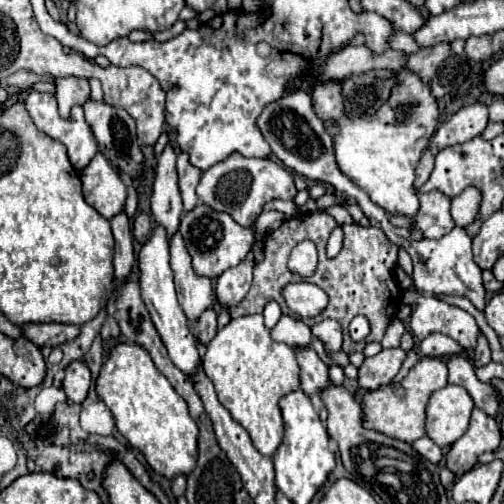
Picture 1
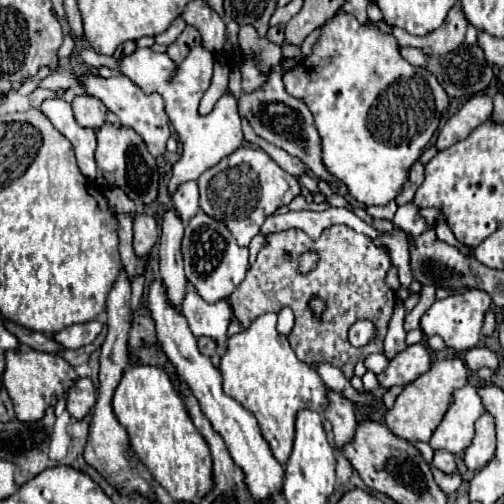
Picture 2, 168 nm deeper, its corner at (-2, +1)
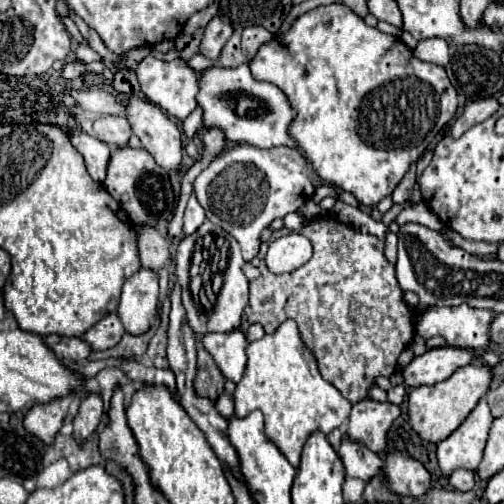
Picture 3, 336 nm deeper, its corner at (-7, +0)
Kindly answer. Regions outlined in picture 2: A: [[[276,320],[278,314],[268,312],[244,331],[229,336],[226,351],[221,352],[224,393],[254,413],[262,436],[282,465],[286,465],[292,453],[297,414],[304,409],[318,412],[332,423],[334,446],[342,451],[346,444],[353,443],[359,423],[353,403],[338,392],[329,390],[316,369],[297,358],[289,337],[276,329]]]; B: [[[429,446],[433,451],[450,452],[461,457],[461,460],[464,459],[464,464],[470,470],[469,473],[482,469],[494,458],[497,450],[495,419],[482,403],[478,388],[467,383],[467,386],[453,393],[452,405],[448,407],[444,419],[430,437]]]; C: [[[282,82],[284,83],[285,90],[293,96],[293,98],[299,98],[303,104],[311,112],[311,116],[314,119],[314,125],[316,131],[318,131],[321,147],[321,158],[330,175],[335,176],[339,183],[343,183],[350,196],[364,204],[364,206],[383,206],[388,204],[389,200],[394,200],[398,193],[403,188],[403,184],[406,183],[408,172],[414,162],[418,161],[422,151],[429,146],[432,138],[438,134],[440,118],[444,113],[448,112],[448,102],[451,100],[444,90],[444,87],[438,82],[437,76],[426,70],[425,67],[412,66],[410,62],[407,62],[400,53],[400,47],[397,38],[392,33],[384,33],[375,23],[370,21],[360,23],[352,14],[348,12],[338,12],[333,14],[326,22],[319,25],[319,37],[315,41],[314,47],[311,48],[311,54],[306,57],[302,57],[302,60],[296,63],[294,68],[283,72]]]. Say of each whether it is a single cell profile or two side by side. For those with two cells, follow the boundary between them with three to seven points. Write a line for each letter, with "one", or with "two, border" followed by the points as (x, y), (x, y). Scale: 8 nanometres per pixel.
A: two, border (329, 390), (328, 408), (322, 415)
B: two, border (487, 411), (474, 423), (474, 435), (461, 457)
C: one

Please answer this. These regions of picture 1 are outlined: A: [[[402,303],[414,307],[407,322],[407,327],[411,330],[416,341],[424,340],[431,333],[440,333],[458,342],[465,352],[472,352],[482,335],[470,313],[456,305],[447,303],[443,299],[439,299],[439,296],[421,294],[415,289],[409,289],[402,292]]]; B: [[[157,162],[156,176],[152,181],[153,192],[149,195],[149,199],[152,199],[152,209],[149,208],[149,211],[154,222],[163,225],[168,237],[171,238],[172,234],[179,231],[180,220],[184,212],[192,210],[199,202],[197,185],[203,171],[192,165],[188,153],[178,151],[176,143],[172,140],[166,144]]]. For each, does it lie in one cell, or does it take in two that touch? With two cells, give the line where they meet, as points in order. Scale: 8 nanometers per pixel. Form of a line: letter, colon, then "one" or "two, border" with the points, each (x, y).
A: one
B: two, border (178, 151), (175, 169), (184, 211)

